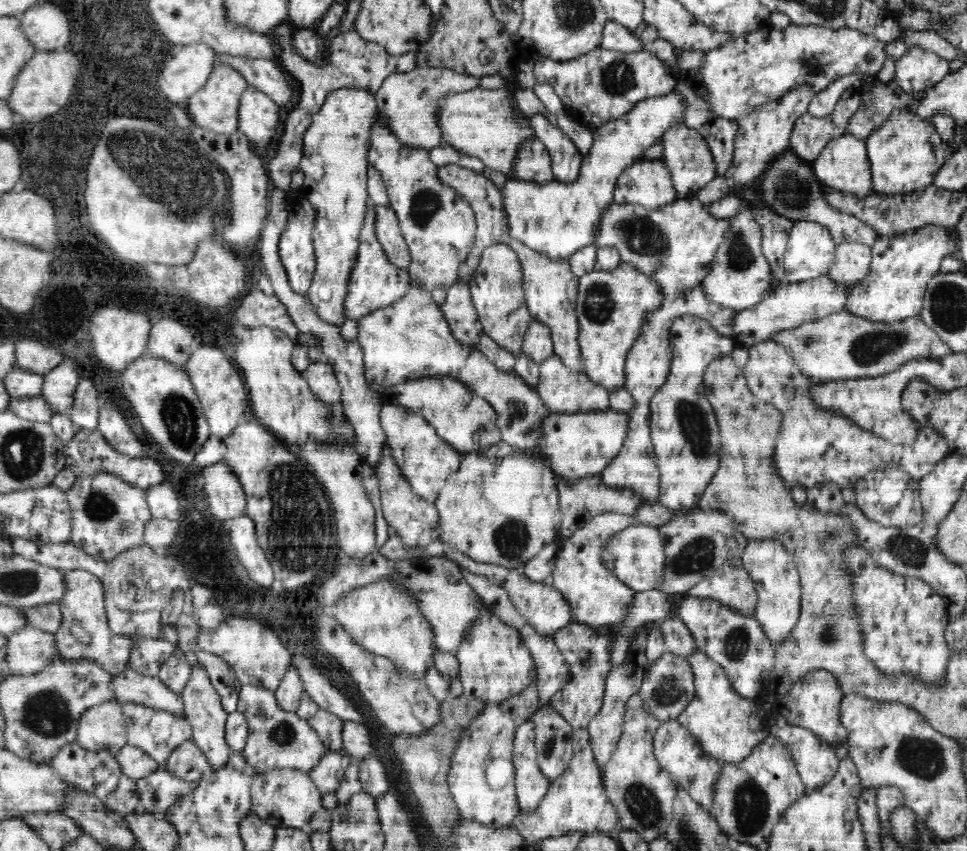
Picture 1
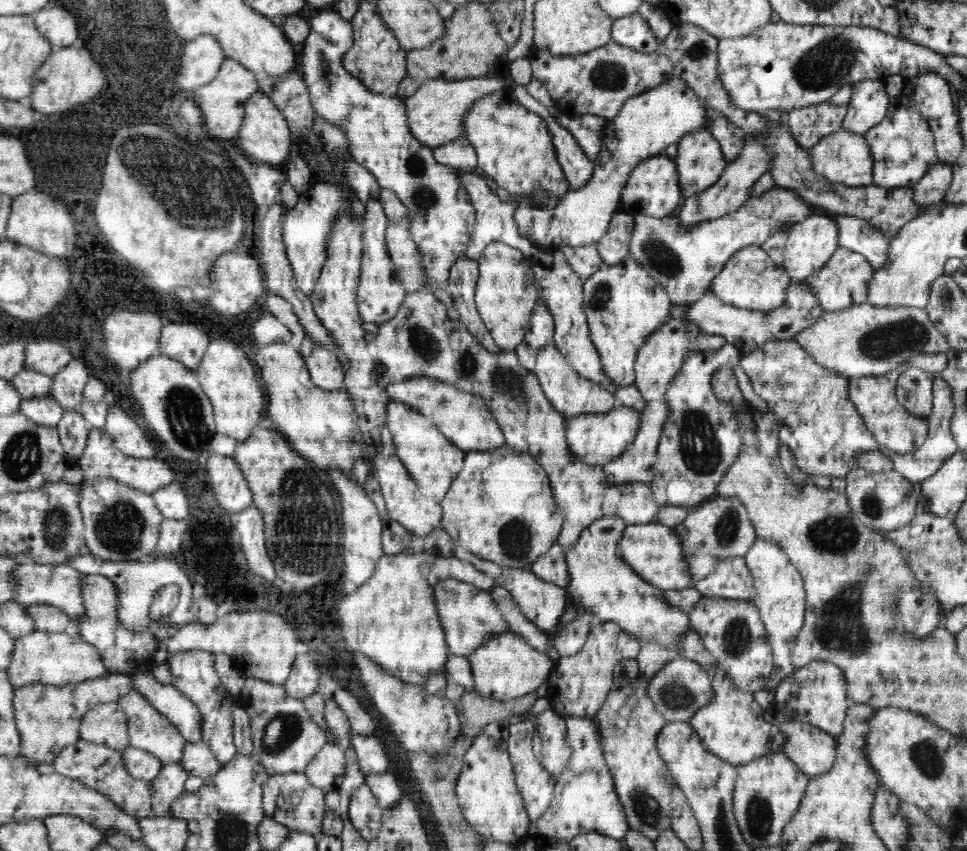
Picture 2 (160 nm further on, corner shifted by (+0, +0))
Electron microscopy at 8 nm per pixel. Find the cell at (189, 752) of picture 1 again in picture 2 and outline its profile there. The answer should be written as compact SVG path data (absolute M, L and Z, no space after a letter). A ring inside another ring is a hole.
M205 743L187 744L180 763L189 776L202 777L204 780L214 778L224 765L218 762L214 753Z

